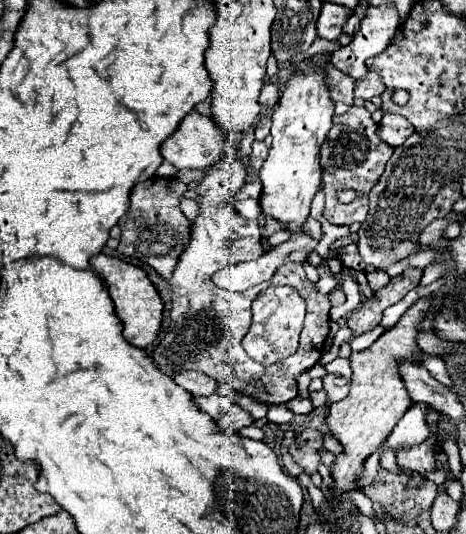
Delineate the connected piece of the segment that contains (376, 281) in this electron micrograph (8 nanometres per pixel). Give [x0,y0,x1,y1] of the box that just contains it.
[367,270,391,292]

